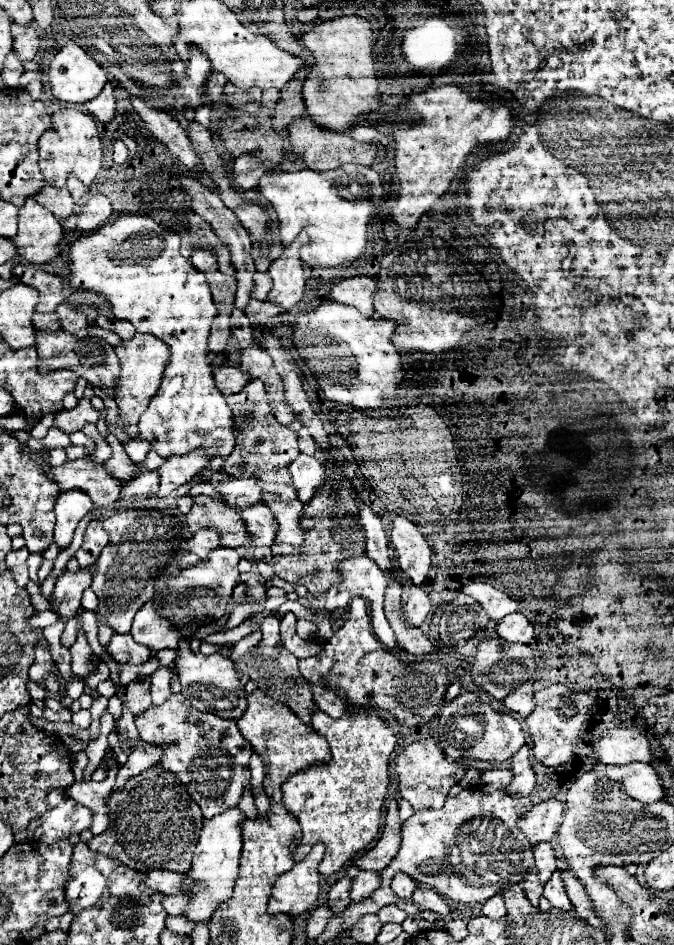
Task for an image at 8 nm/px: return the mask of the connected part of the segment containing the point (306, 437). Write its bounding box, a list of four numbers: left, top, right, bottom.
[298,426,316,454]

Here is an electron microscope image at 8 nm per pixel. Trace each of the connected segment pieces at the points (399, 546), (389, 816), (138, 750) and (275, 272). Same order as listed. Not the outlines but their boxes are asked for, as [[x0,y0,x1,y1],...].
[[390,518,432,584],[354,800,400,872],[112,742,162,792],[268,240,306,312]]

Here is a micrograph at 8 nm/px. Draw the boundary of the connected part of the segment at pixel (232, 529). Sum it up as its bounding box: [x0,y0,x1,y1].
[186,496,248,548]

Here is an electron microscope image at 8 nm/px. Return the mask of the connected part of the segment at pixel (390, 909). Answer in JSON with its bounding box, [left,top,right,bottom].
[378,904,406,924]

